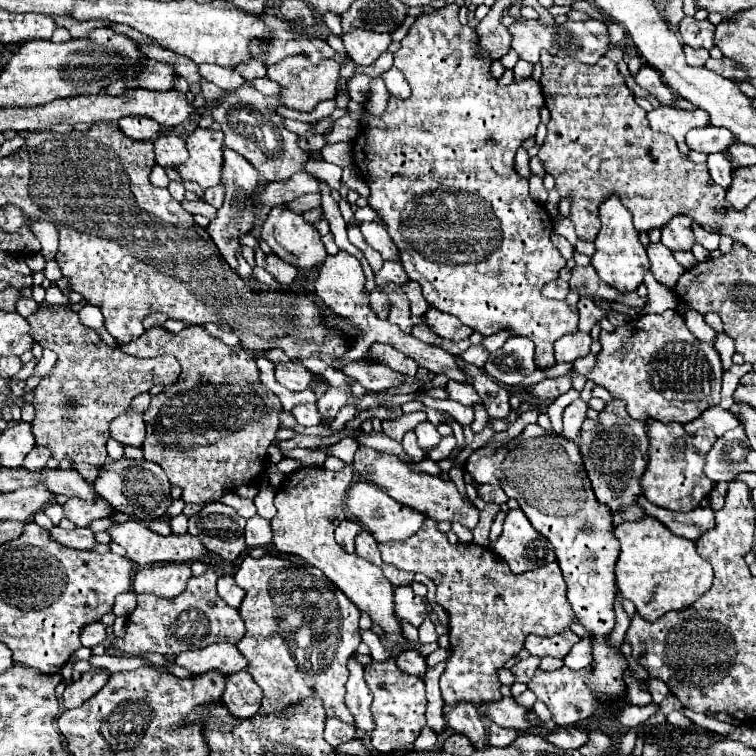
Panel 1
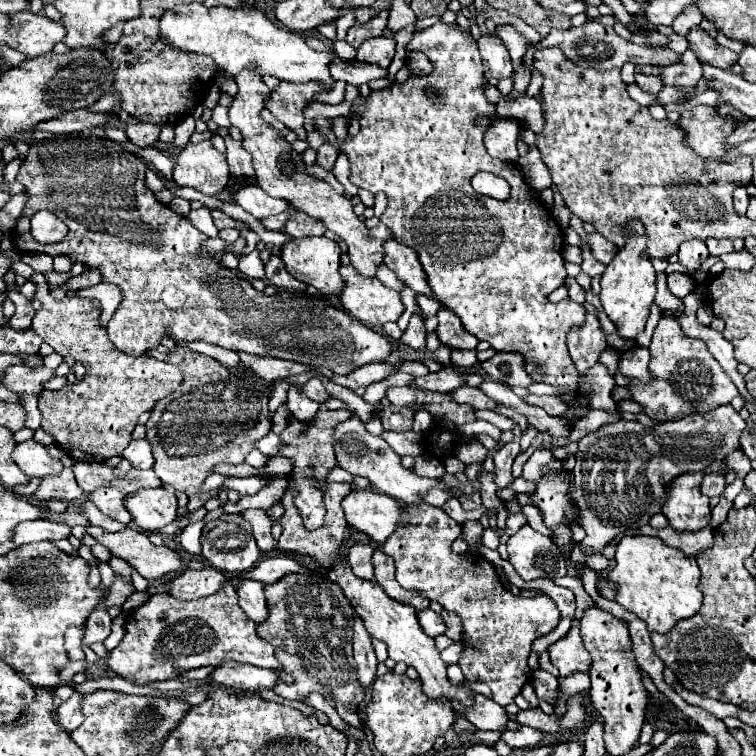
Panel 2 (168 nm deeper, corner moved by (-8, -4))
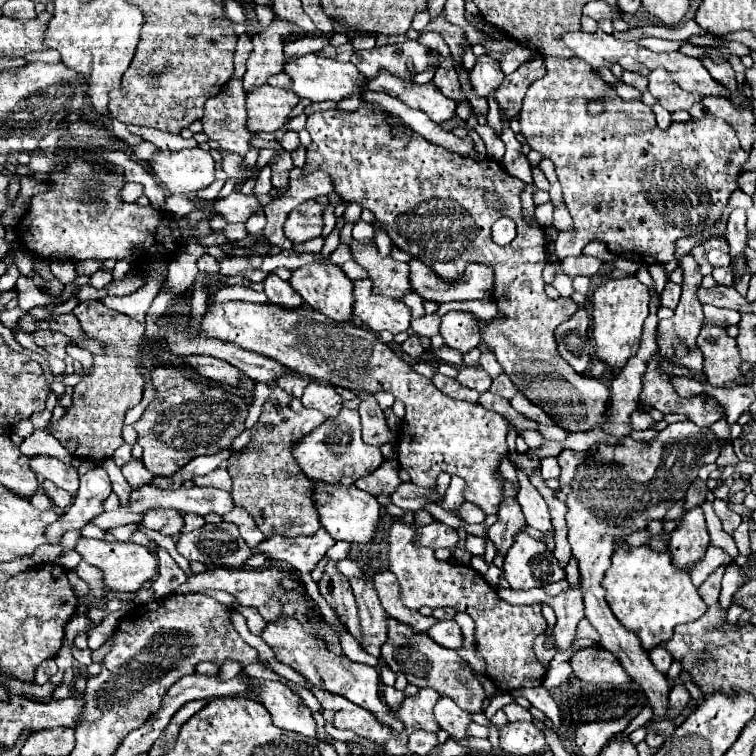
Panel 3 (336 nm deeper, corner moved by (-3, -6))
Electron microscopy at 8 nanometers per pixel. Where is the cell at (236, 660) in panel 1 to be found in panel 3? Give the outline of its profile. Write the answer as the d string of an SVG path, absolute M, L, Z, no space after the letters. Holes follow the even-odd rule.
M253 678L253 682L261 682L261 694L251 696L257 698L269 710L277 728L315 738L315 720L309 708L301 706L299 698L287 686L263 678Z

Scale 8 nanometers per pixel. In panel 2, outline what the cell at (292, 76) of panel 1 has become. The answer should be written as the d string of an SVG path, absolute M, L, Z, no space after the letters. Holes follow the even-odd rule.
M280 82L276 90L270 92L268 100L264 102L264 108L270 110L286 128L298 134L300 140L306 138L306 132L300 132L300 126L304 124L304 108L312 102L314 92L324 90L320 84L306 82L306 84L290 84Z

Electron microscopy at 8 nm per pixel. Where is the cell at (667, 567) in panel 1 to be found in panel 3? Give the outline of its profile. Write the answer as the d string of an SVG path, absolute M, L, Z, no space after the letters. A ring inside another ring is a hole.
M647 544L629 550L615 550L601 584L607 590L605 600L609 608L627 630L633 630L639 636L645 650L667 642L677 624L693 622L707 610L689 574L673 566L671 554L657 552Z

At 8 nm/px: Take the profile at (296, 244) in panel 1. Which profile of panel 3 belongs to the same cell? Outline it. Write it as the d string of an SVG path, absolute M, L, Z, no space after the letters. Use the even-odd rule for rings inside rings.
M313 260L291 274L291 286L305 298L309 306L315 310L327 314L329 318L337 322L347 322L351 320L351 306L353 306L353 282L343 274L343 270L331 262L319 262Z

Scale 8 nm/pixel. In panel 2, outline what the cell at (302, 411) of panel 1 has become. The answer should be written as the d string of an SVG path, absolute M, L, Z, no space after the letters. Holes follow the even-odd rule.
M290 386L288 390L288 410L298 418L298 420L310 420L314 412L318 410L318 402L310 400L298 386Z

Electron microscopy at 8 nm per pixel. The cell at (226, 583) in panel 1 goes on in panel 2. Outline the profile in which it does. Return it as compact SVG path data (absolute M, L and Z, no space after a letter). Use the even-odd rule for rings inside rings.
M244 580L242 586L238 588L238 600L240 600L240 608L256 624L262 624L268 618L268 604L266 604L262 582Z

